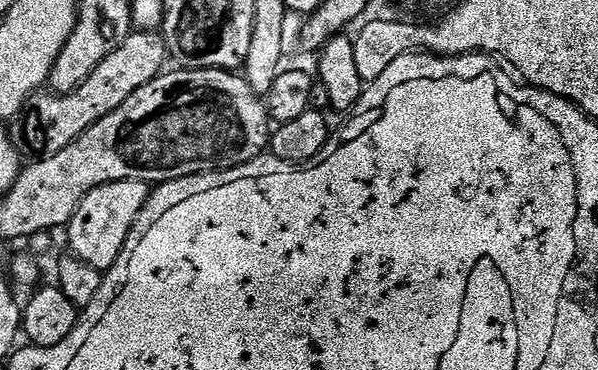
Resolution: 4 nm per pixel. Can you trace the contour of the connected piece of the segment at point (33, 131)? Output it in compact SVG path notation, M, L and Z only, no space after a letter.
M152 30L131 32L124 44L120 44L120 48L112 52L112 56L105 58L80 88L76 88L71 94L39 92L27 102L20 118L22 138L26 141L27 148L34 156L56 156L56 152L68 148L68 144L75 142L89 126L108 116L108 112L116 112L116 108L120 108L120 104L124 104L124 100L128 100L132 92L140 92L144 84L163 73L167 69L166 62L168 63L168 51L161 33Z

